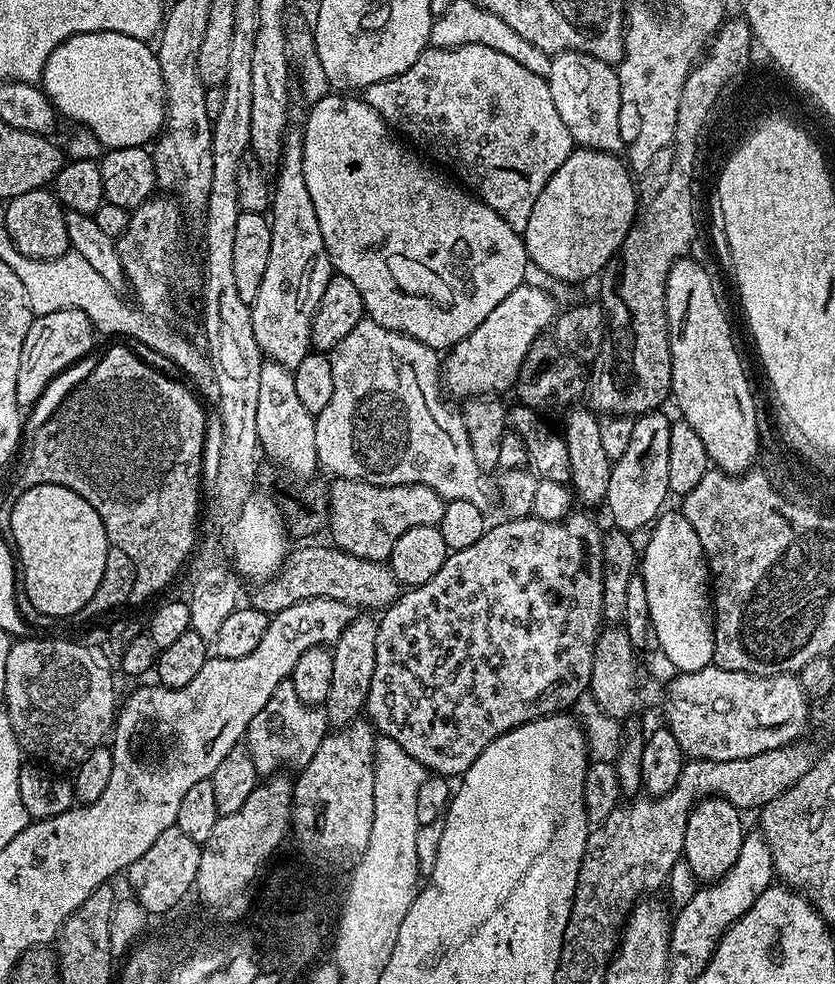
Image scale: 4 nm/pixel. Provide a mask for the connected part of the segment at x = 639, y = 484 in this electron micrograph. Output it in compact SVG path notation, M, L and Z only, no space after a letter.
M653 410L643 413L634 419L634 431L630 437L630 447L620 460L612 465L610 474L610 490L606 501L606 509L612 515L617 529L624 534L635 534L639 528L647 529L655 521L665 507L664 499L669 499L670 493L670 430L673 421L663 416L663 411Z

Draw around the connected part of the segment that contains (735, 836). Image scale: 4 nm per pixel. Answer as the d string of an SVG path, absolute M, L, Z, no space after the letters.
M706 796L698 800L692 810L690 818L686 818L686 838L682 849L682 859L694 870L697 881L711 882L722 878L742 850L742 842L746 835L744 824L740 821L741 809L721 796Z

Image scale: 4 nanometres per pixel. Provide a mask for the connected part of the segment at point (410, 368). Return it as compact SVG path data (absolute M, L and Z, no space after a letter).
M367 318L360 320L342 342L333 348L330 353L332 369L334 370L334 395L330 397L330 403L326 410L315 413L316 429L314 430L314 446L316 447L316 463L321 469L333 472L333 477L342 480L361 480L367 484L381 484L382 486L398 486L399 484L421 484L430 486L445 502L449 500L461 500L462 502L474 502L474 506L487 509L488 495L493 495L494 484L487 480L485 469L474 458L474 450L470 447L470 434L466 434L463 415L444 405L445 397L442 395L442 360L437 349L426 346L409 336L403 336L401 332L386 330L386 326L378 326L378 322Z

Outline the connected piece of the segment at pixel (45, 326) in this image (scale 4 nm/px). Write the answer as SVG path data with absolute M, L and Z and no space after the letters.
M58 310L54 314L36 316L30 330L26 334L26 342L22 346L22 366L18 366L18 406L28 410L44 396L48 383L59 372L76 364L92 348L98 339L98 333L90 322L90 318L82 310Z

